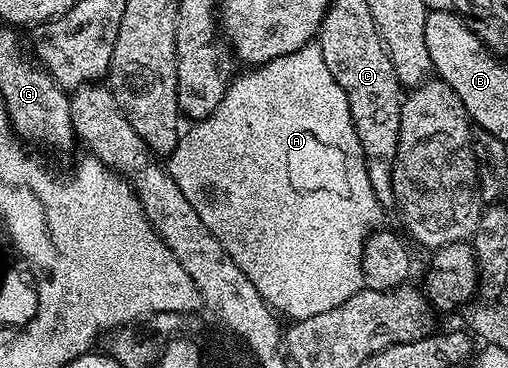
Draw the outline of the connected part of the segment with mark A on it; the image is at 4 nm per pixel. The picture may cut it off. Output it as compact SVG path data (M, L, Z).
M318 43L306 44L295 52L252 67L244 76L236 75L227 93L221 98L217 110L213 110L213 114L203 120L194 121L190 127L188 132L184 131L180 135L177 146L166 157L165 169L173 182L180 187L181 193L196 208L205 226L232 256L233 262L239 264L244 274L252 280L270 309L283 316L292 316L290 319L296 322L311 318L315 314L325 314L325 310L333 310L333 306L341 306L341 302L353 298L353 294L357 294L360 288L364 287L363 244L372 229L378 225L375 223L379 220L381 205L369 182L367 159L363 156L363 147L355 133L345 90L341 90L333 74L329 74L329 66L325 66L321 58Z

